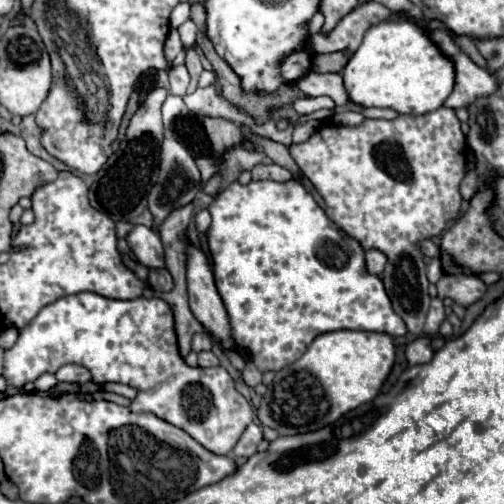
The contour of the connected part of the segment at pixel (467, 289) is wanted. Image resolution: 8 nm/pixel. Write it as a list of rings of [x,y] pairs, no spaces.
[[[444,274],[436,282],[436,288],[438,288],[440,298],[452,298],[456,304],[462,304],[462,306],[470,306],[472,302],[482,298],[482,294],[486,292],[484,282],[474,274],[470,274],[470,276]]]

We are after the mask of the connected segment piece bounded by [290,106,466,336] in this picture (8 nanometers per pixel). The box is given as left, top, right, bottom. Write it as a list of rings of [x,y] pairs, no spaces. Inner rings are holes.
[[[438,108],[434,112],[428,112],[424,116],[400,116],[396,120],[364,120],[362,126],[356,126],[356,128],[348,128],[348,126],[322,126],[314,132],[314,136],[310,136],[306,142],[302,144],[290,144],[290,154],[292,158],[298,162],[302,174],[314,184],[314,188],[320,192],[320,196],[326,200],[326,214],[338,224],[338,228],[348,236],[348,238],[354,238],[356,242],[360,242],[360,246],[364,248],[364,252],[368,250],[380,250],[388,262],[386,262],[386,268],[382,272],[382,282],[384,282],[384,288],[386,288],[386,294],[392,302],[392,308],[394,312],[404,320],[408,332],[412,336],[420,336],[422,334],[422,328],[424,328],[424,320],[426,320],[426,312],[428,312],[428,306],[430,306],[430,296],[428,296],[428,278],[426,278],[426,256],[424,252],[420,250],[420,244],[428,238],[434,238],[438,234],[444,232],[446,224],[456,220],[458,214],[460,214],[460,206],[462,206],[462,196],[458,192],[458,186],[462,182],[462,178],[466,176],[466,158],[464,158],[464,150],[466,150],[466,140],[464,140],[464,134],[460,130],[460,120],[456,118],[454,110],[452,108]]]

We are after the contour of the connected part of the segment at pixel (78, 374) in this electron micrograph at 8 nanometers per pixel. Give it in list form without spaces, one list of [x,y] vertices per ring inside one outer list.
[[[64,364],[62,368],[58,368],[58,372],[54,376],[60,382],[76,382],[76,384],[92,380],[90,370],[84,368],[84,366],[80,366],[80,364]]]

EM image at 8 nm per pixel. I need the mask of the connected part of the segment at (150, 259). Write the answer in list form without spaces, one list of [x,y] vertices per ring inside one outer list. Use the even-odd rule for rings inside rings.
[[[134,226],[134,230],[126,236],[130,248],[134,250],[140,264],[148,268],[166,268],[164,248],[160,236],[146,226]]]

